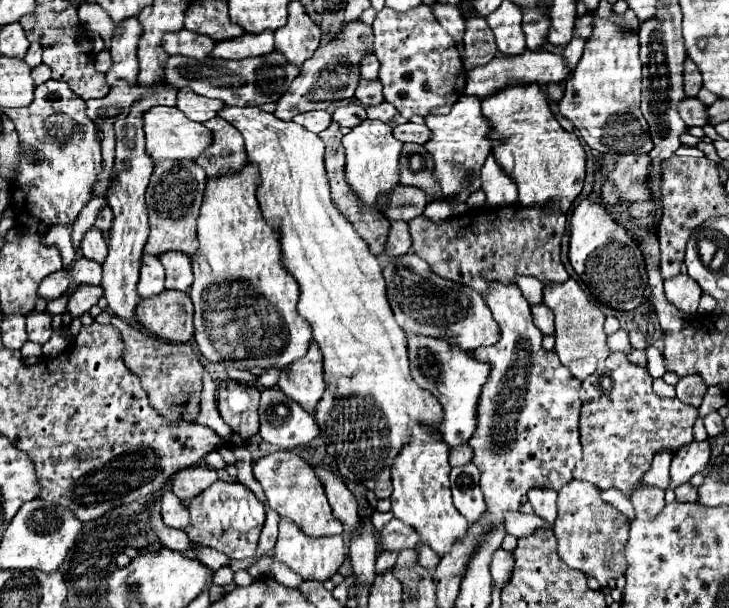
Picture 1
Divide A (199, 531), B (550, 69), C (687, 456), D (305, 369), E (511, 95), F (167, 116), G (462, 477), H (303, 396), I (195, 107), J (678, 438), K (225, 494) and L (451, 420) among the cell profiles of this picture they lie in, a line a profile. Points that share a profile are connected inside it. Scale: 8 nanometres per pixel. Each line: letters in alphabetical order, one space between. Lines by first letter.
A K
B
C
D H
E
F
G
I
J
L

